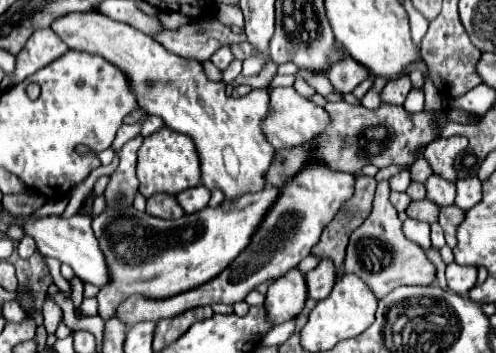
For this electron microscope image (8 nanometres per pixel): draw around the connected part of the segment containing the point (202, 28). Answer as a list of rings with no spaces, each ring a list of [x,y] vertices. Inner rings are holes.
[[[216,18],[210,22],[200,19],[200,21],[188,23],[178,29],[166,29],[166,31],[154,33],[152,39],[160,41],[160,45],[164,49],[168,49],[180,57],[196,59],[201,63],[208,61],[216,49],[246,41],[244,32],[236,34],[229,27],[218,22],[220,21]],[[214,31],[216,31],[216,35],[214,35]]]

